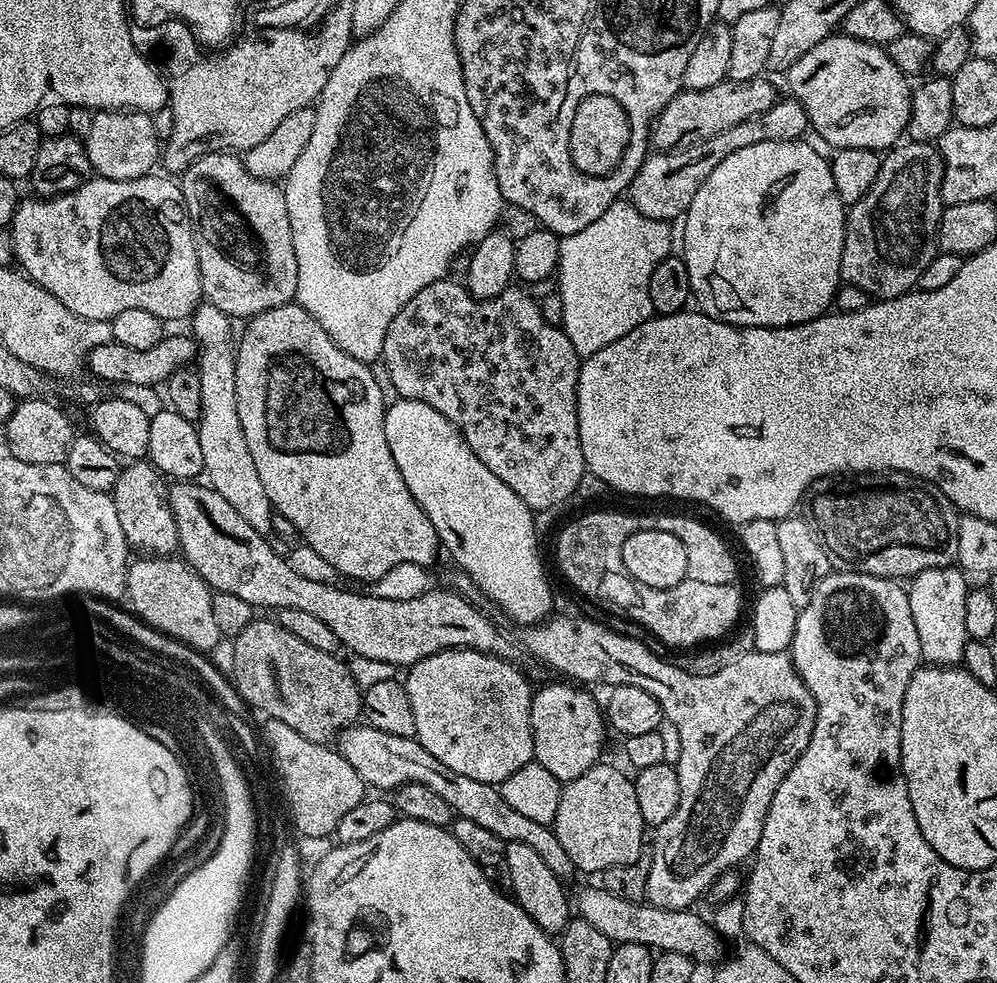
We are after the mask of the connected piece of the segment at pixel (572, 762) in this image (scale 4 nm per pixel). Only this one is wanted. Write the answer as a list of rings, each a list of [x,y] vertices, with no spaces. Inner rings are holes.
[[[572,682],[560,683],[564,684],[548,684],[533,691],[530,718],[535,763],[546,766],[554,778],[567,782],[590,770],[601,759],[606,716],[601,705],[599,708],[595,698],[588,693],[591,691]]]

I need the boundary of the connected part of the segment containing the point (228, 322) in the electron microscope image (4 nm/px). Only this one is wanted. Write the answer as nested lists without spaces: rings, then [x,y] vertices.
[[[202,302],[192,313],[191,324],[191,335],[198,345],[198,371],[202,382],[202,390],[200,391],[202,394],[202,410],[198,421],[198,431],[202,442],[203,475],[208,476],[207,483],[210,487],[218,494],[222,494],[222,498],[226,498],[226,502],[230,502],[230,506],[234,506],[234,510],[238,510],[238,514],[242,514],[242,518],[246,518],[246,522],[250,522],[250,526],[254,526],[254,530],[258,530],[258,534],[268,536],[271,533],[274,509],[266,494],[266,489],[262,487],[262,478],[258,478],[258,469],[254,466],[254,458],[250,458],[250,446],[246,446],[246,434],[242,434],[242,418],[238,418],[237,341],[234,339],[234,332],[232,336],[233,317],[228,316],[222,310],[218,310],[218,306]]]

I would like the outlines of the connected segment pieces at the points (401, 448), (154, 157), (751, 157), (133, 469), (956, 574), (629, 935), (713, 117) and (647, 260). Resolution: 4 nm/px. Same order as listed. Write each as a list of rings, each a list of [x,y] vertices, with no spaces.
[[[403,398],[395,401],[397,404],[389,403],[384,410],[384,425],[386,426],[386,442],[390,446],[390,454],[394,454],[394,462],[398,466],[398,470],[402,474],[402,478],[406,482],[406,486],[410,490],[410,494],[414,494],[414,498],[418,502],[418,506],[424,508],[424,512],[430,518],[430,522],[434,526],[434,530],[438,534],[443,551],[449,552],[456,559],[456,564],[509,616],[512,620],[517,620],[520,626],[531,626],[541,623],[553,615],[554,608],[548,599],[552,596],[552,584],[548,581],[548,572],[544,569],[544,560],[540,557],[540,548],[536,544],[532,544],[536,540],[536,524],[533,513],[524,507],[522,498],[518,498],[518,494],[514,494],[514,490],[510,490],[510,486],[506,486],[506,482],[502,482],[502,478],[498,478],[498,474],[494,474],[490,470],[490,466],[486,466],[486,462],[477,460],[474,450],[470,450],[470,446],[464,441],[464,436],[455,431],[453,425],[447,423],[442,416],[436,415],[436,411],[432,406],[426,406],[426,402],[421,400],[405,400]]]
[[[100,110],[96,112],[90,134],[83,137],[93,173],[102,180],[133,180],[149,175],[162,156],[162,142],[147,112]]]
[[[803,139],[786,142],[757,142],[755,146],[745,146],[735,154],[722,158],[718,166],[714,166],[710,178],[698,186],[698,194],[694,194],[694,202],[690,202],[688,211],[682,217],[684,223],[684,249],[682,255],[686,262],[686,270],[690,274],[692,295],[699,311],[705,316],[733,324],[739,328],[792,328],[795,324],[805,324],[825,315],[833,307],[836,291],[840,288],[840,263],[842,262],[842,246],[844,245],[844,218],[846,205],[838,198],[838,190],[834,190],[834,174],[832,165],[811,148]]]
[[[147,459],[125,463],[120,469],[118,482],[110,493],[114,510],[118,510],[118,523],[126,534],[129,549],[149,557],[171,557],[179,549],[178,526],[166,503],[165,485],[160,485],[161,473]]]
[[[959,567],[935,568],[911,577],[906,591],[914,626],[918,626],[920,655],[932,666],[956,666],[964,659],[966,642],[966,598],[969,577]]]
[[[602,886],[584,888],[574,896],[574,908],[578,911],[579,919],[590,922],[594,930],[602,930],[606,938],[617,944],[641,944],[649,950],[660,952],[677,952],[686,954],[697,965],[715,965],[723,961],[725,937],[716,931],[707,919],[704,920],[696,910],[666,910],[640,900],[627,900],[618,894],[610,894]]]
[[[758,75],[752,80],[730,80],[718,82],[718,86],[706,86],[706,90],[684,88],[669,104],[661,109],[656,117],[650,137],[650,144],[656,150],[683,148],[685,144],[697,144],[700,140],[714,138],[714,134],[722,134],[722,130],[730,130],[730,126],[738,126],[738,122],[746,122],[746,118],[754,118],[778,99],[776,88],[770,81]]]
[[[621,198],[586,230],[561,239],[558,293],[562,298],[562,327],[581,358],[610,346],[654,315],[648,279],[654,274],[654,266],[673,251],[668,228],[665,221],[647,220]]]

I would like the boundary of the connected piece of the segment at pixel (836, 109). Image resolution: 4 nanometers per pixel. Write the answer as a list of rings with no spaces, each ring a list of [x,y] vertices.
[[[833,34],[818,42],[814,50],[806,50],[806,54],[802,54],[802,58],[798,58],[798,62],[788,68],[786,79],[792,91],[789,92],[791,99],[797,100],[804,107],[811,131],[816,131],[829,144],[829,149],[865,148],[883,153],[908,131],[912,101],[909,77],[900,72],[898,66],[894,66],[887,51],[879,44],[860,41],[845,34]]]

